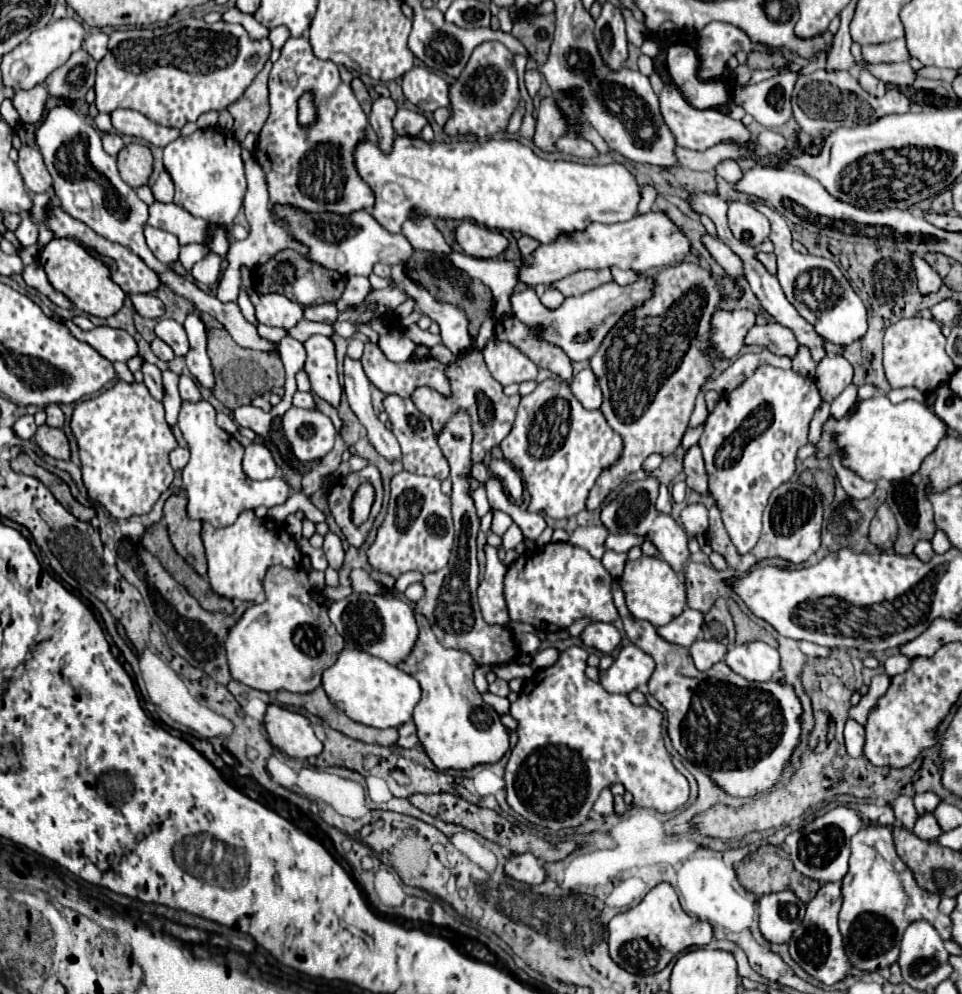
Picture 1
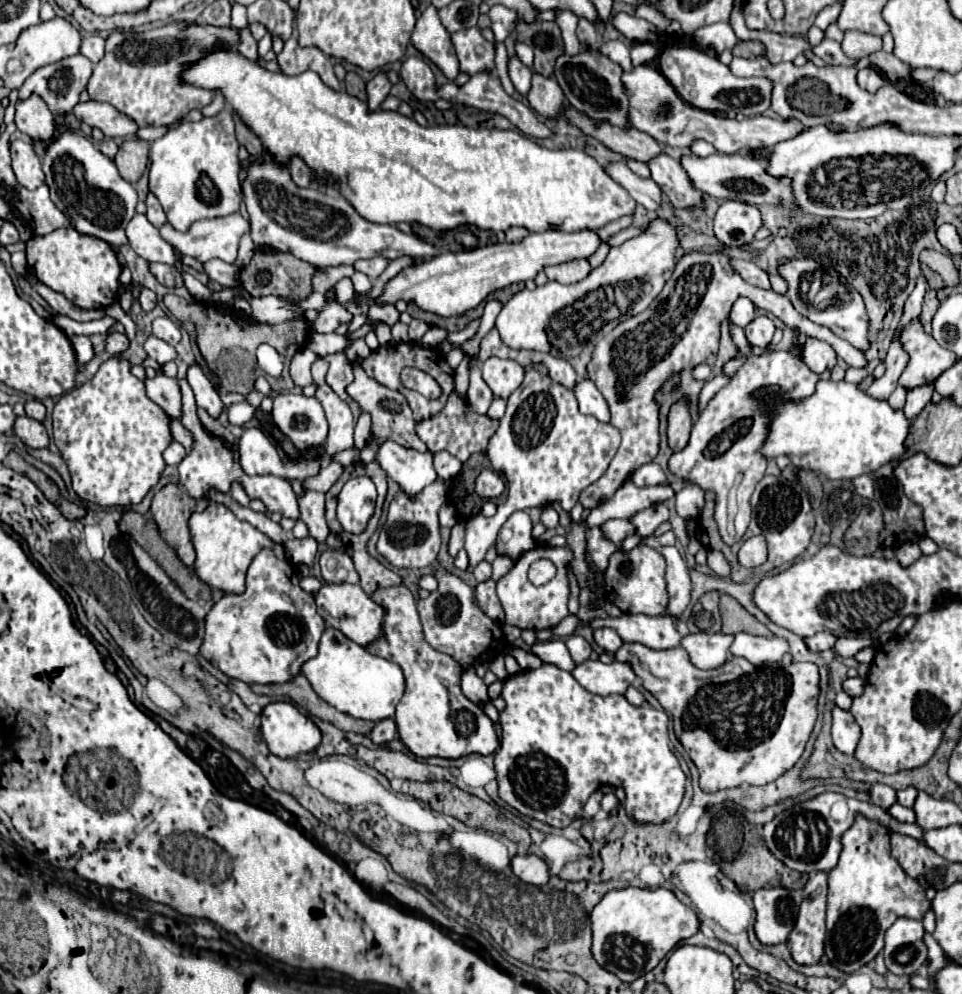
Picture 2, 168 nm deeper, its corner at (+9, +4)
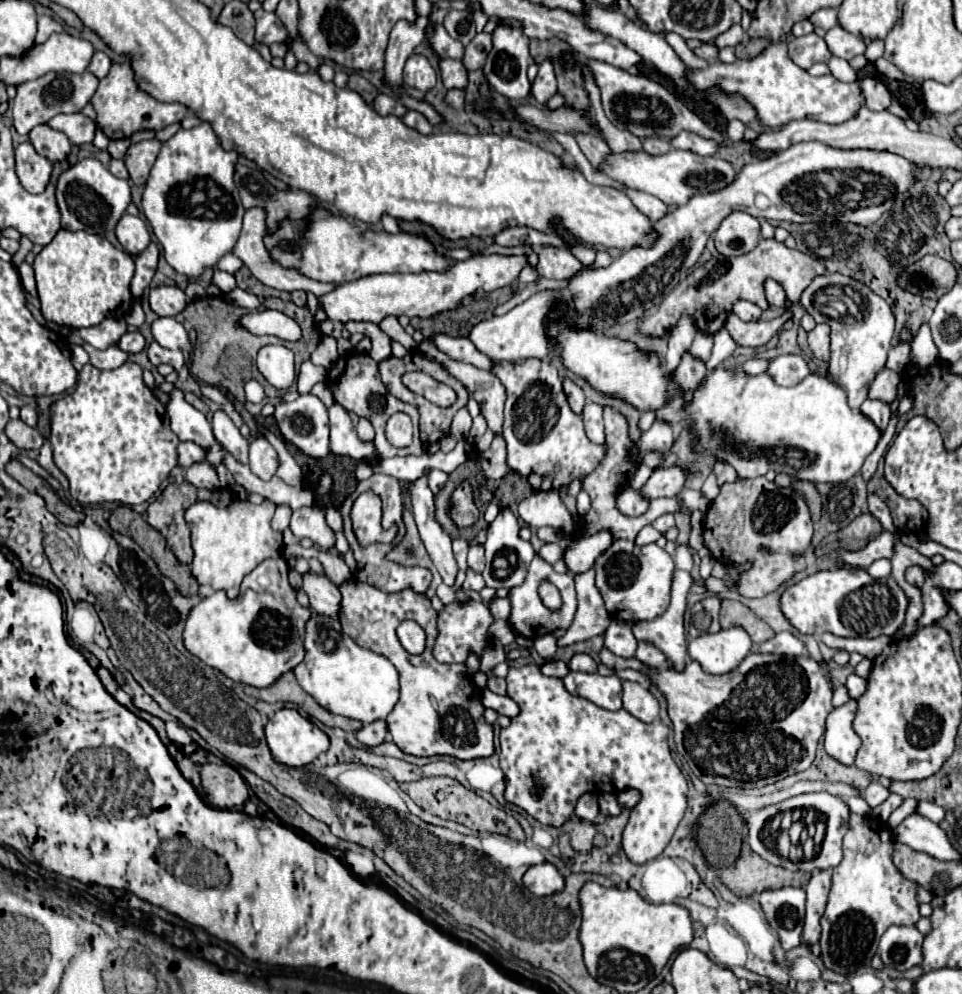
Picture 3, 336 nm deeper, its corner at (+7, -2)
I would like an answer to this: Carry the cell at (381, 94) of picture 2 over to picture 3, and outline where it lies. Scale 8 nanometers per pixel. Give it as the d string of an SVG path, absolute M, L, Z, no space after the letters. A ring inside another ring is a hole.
M417 17L415 23L409 21L397 21L391 35L389 45L385 53L385 81L387 85L401 85L401 73L403 65L409 59L409 55L415 51L417 45L425 41L425 27L429 25L427 17Z

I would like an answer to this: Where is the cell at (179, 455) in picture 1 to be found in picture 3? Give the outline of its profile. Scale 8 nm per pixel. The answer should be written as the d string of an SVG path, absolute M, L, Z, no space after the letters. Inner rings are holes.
M193 441L179 443L177 451L179 451L179 465L183 465L183 467L191 467L193 463L205 461L205 457L207 457L207 447L201 447Z

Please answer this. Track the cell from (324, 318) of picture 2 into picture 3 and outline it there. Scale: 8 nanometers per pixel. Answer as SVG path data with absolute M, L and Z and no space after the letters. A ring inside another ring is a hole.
M351 321L351 323L345 323L345 329L349 333L363 333L371 339L373 343L373 351L375 353L369 353L375 361L383 361L387 357L391 357L391 339L387 333L383 333L375 323L359 323L359 321Z

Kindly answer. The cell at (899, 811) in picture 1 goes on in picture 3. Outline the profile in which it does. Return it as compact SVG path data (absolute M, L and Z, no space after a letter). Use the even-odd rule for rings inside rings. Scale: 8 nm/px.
M871 783L871 785L865 789L865 801L867 801L871 807L881 805L887 797L889 797L889 791L887 791L883 785L879 785L879 783Z

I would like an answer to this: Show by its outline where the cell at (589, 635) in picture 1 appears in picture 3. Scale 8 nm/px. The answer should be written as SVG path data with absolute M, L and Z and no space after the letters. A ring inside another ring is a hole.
M611 621L605 631L605 647L623 659L631 659L637 649L637 639L631 633L631 625L625 621Z

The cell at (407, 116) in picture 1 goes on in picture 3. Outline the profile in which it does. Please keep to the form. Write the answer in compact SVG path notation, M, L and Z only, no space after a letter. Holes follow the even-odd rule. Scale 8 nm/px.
M379 93L377 97L375 97L375 109L377 109L377 113L381 113L381 115L395 115L395 117L403 117L405 113L407 113L407 109L405 109L405 105L401 105L401 101L399 99L395 99L395 97L389 97L389 95L385 95L385 93Z

